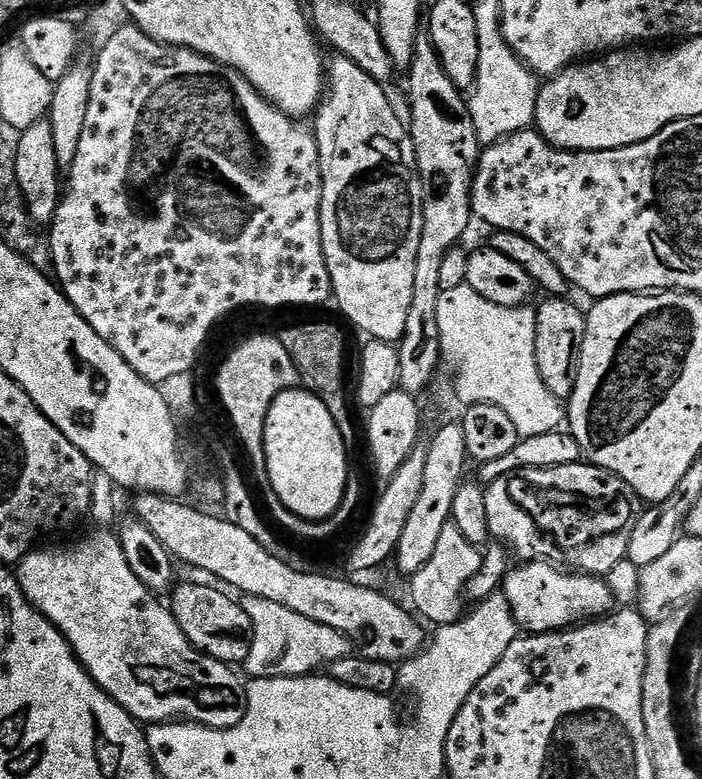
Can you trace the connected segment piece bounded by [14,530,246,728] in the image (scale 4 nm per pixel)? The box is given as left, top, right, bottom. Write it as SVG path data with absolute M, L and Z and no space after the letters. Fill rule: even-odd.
M96 530L93 536L88 536L81 544L74 545L69 552L64 548L39 548L37 547L29 552L20 561L14 572L16 581L20 583L20 589L24 591L24 596L29 602L66 638L66 642L72 648L72 653L76 655L80 665L88 671L88 677L107 696L114 698L114 702L118 702L118 706L122 706L137 722L144 726L180 721L190 724L205 724L208 728L229 728L230 726L236 726L238 722L242 722L244 705L246 703L246 688L242 680L240 684L239 678L232 673L235 671L229 665L223 664L220 660L210 658L204 652L196 651L193 644L186 638L184 631L178 626L178 622L172 616L171 611L165 605L163 608L156 601L159 599L157 599L153 591L148 589L134 576L134 571L130 570L130 566L127 565L126 554L123 553L123 548L116 534L108 530Z

